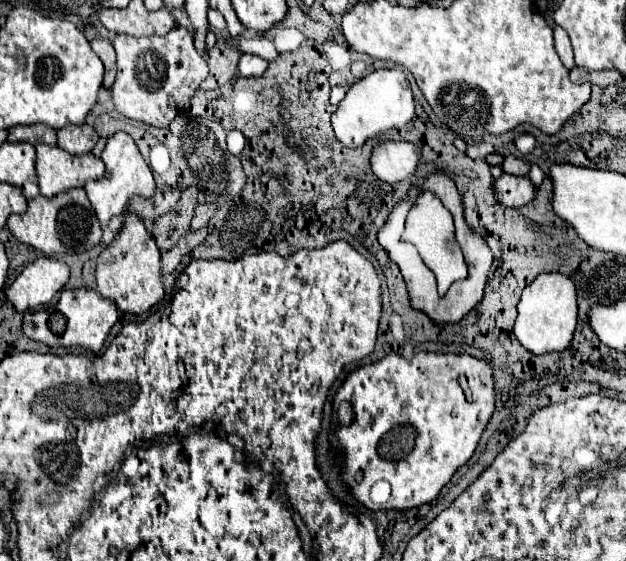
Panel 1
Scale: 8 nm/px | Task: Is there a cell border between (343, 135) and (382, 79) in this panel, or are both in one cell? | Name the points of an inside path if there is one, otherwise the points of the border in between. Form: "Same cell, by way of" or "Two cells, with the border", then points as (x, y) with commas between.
Same cell, by way of (362, 108)

